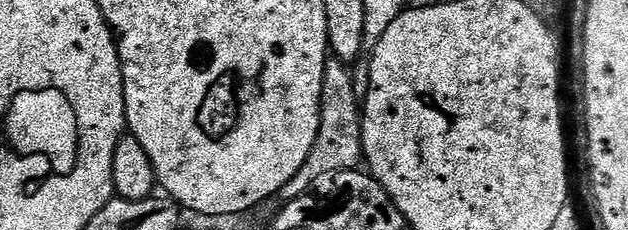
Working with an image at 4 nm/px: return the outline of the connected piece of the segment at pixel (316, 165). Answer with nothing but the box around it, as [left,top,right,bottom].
[280,56,362,200]

